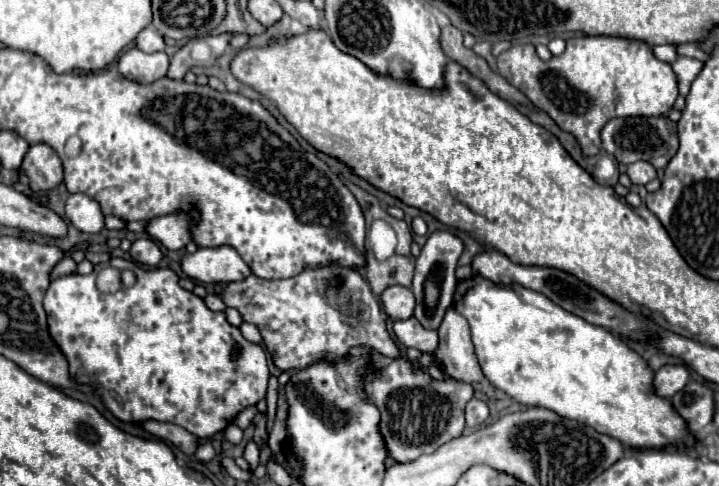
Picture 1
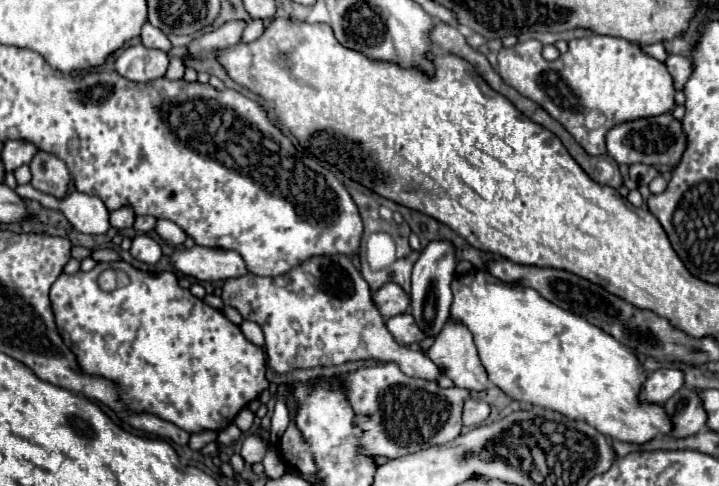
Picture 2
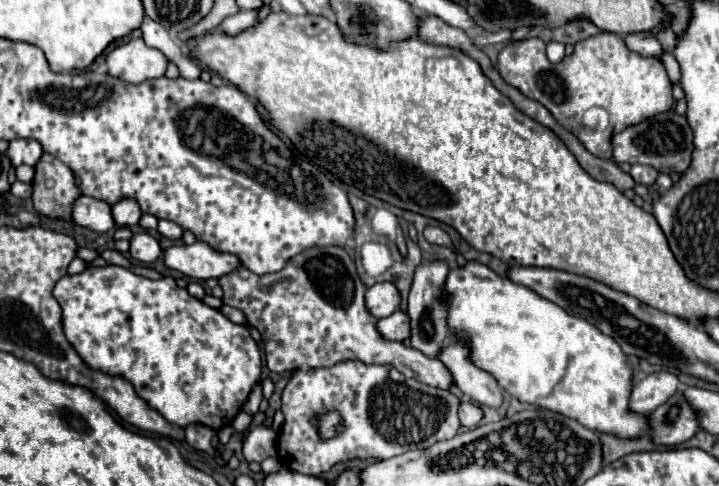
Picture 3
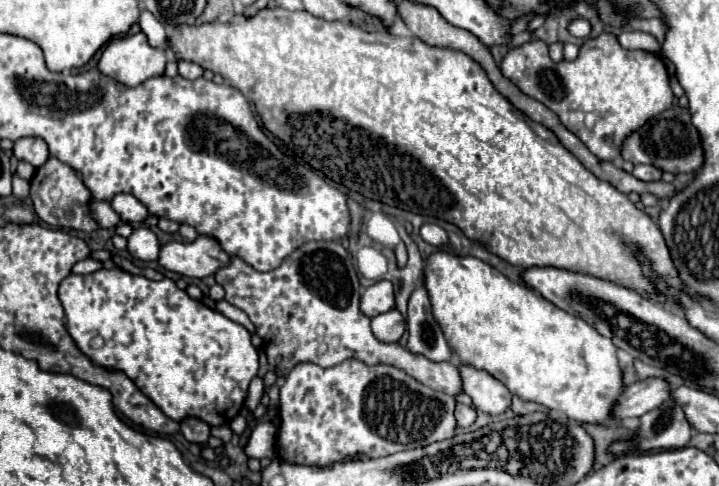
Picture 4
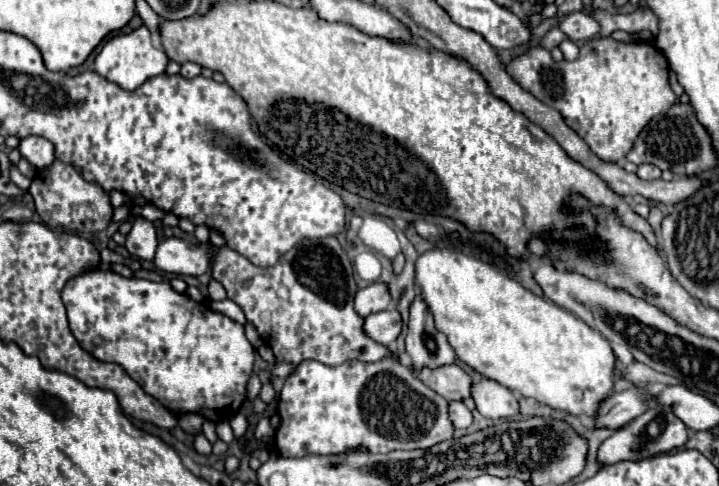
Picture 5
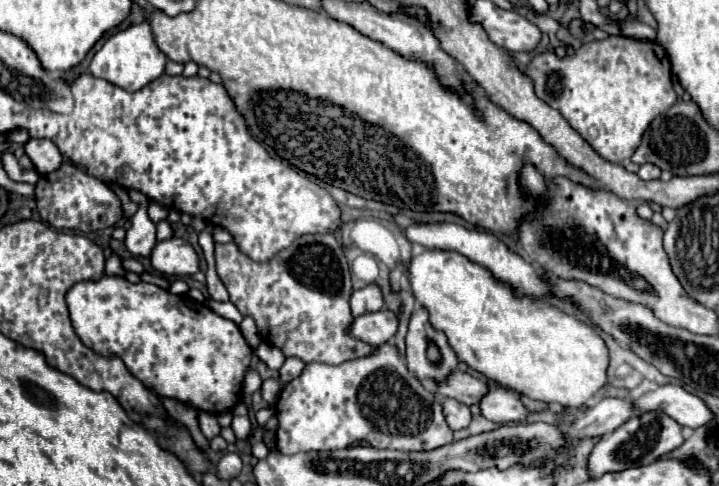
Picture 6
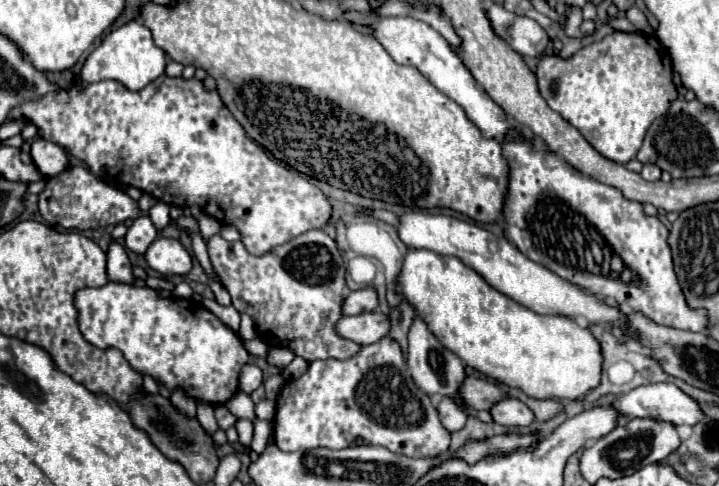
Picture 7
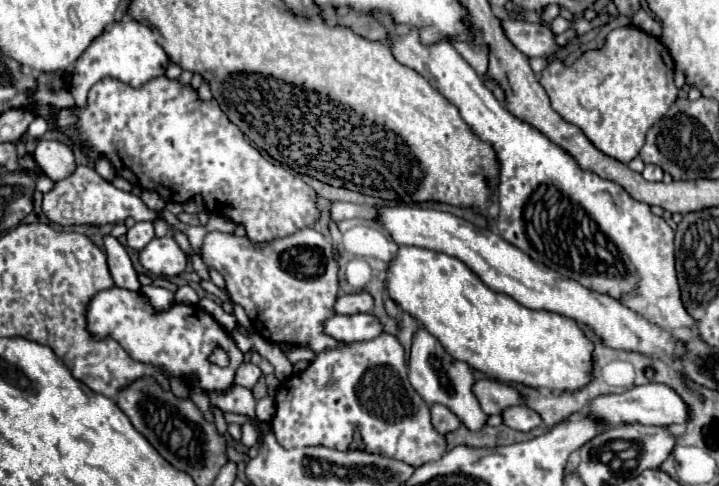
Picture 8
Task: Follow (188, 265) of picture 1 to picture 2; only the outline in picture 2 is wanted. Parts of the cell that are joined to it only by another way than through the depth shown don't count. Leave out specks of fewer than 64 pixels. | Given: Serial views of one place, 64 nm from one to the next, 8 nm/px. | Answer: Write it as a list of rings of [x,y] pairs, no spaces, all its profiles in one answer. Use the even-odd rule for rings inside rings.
[[[192,246],[192,248],[180,248],[170,256],[170,262],[176,270],[180,270],[186,276],[192,276],[202,282],[214,282],[214,280],[226,280],[232,276],[244,276],[246,264],[238,252],[224,252],[216,248],[206,246]]]

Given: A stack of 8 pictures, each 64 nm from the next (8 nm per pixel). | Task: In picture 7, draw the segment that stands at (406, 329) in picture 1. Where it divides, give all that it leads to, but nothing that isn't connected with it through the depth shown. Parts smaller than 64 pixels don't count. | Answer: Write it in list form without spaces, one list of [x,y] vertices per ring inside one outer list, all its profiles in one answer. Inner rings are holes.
[[[362,312],[358,316],[342,316],[336,322],[336,332],[356,344],[374,344],[388,334],[390,322],[380,312]]]

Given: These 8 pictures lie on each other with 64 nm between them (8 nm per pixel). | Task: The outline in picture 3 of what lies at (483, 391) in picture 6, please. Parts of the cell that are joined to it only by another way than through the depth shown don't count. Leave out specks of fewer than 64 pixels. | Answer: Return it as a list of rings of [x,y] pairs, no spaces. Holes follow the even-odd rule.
[[[306,248],[304,252],[296,254],[280,272],[258,276],[250,272],[248,268],[240,266],[236,272],[224,274],[218,278],[218,284],[224,290],[222,302],[228,306],[234,306],[242,310],[252,326],[258,328],[264,352],[266,352],[266,364],[272,372],[292,372],[296,368],[330,368],[342,360],[360,360],[364,364],[390,364],[396,370],[400,370],[404,376],[420,380],[428,386],[436,386],[442,390],[448,390],[454,380],[452,374],[440,360],[432,360],[424,356],[422,352],[416,352],[414,348],[404,346],[402,342],[390,342],[384,340],[376,330],[376,318],[366,310],[364,306],[364,292],[366,286],[360,282],[354,260],[344,248]]]

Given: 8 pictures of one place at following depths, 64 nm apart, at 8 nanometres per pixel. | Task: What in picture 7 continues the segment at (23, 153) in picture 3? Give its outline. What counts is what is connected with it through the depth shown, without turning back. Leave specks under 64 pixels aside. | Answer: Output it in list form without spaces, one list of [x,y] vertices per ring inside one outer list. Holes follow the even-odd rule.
[[[38,138],[32,142],[30,154],[34,164],[46,178],[58,176],[60,172],[64,172],[64,168],[68,168],[68,152],[64,152],[64,148],[60,148],[56,142]]]

